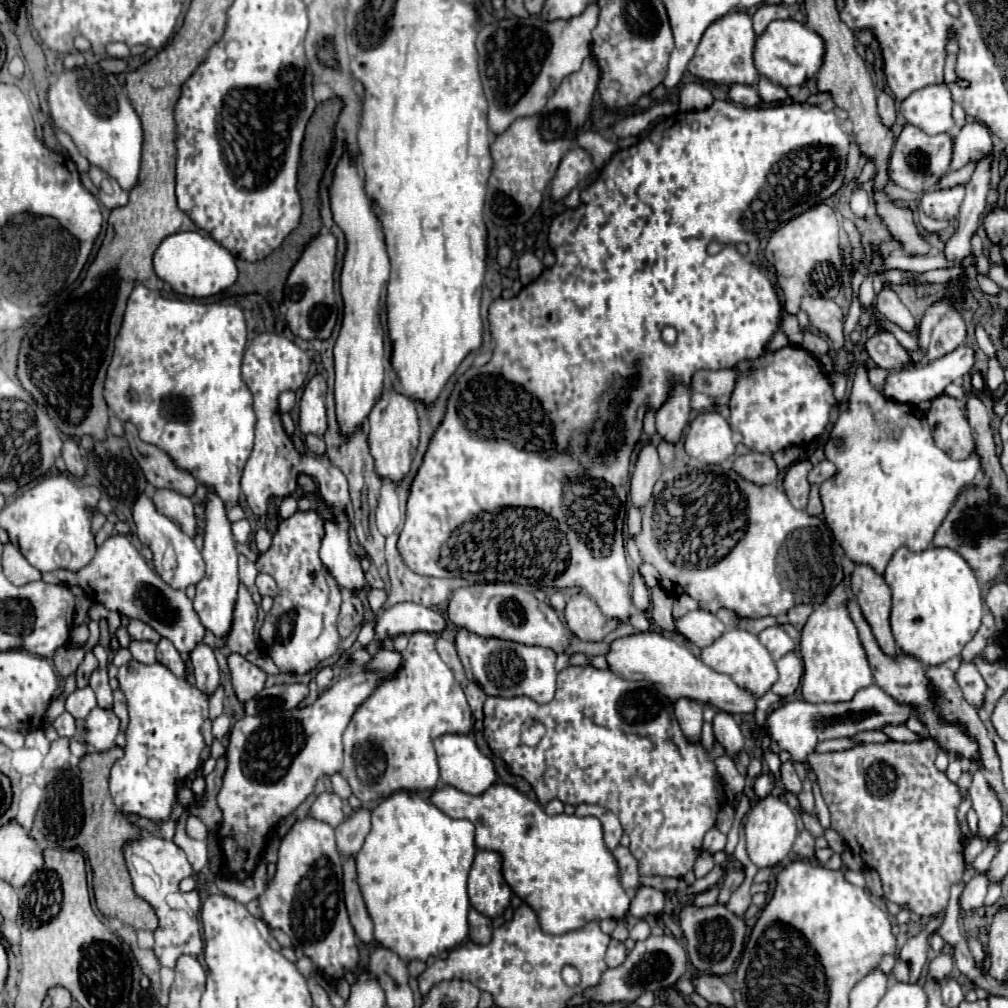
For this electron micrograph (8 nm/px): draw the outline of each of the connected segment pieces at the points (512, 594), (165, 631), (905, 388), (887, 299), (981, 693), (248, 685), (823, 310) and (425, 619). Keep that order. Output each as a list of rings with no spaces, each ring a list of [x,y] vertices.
[[[510,582],[474,584],[474,586],[458,588],[448,602],[446,614],[454,626],[466,628],[482,638],[500,638],[520,644],[544,646],[544,648],[552,648],[556,654],[564,652],[572,636],[570,630],[560,622],[558,614],[550,604],[538,602],[532,592]]]
[[[112,536],[98,548],[94,560],[78,572],[70,570],[54,570],[42,574],[44,582],[64,584],[64,586],[80,586],[92,600],[104,604],[108,610],[116,610],[128,618],[140,618],[148,622],[160,636],[168,638],[176,650],[182,654],[192,652],[196,644],[204,638],[204,626],[198,614],[192,608],[192,600],[184,594],[184,590],[176,590],[168,586],[142,558],[142,554],[132,546],[126,536]]]
[[[958,346],[952,354],[946,354],[940,360],[934,360],[927,365],[914,366],[912,370],[898,370],[888,378],[888,386],[884,386],[884,396],[888,400],[900,402],[900,404],[918,404],[922,400],[932,400],[944,392],[948,384],[960,382],[960,378],[968,376],[974,370],[976,352],[970,346]]]
[[[888,284],[882,286],[882,290],[880,290],[878,296],[876,296],[876,306],[878,306],[878,310],[880,310],[886,318],[890,318],[892,322],[896,322],[902,330],[906,330],[906,332],[914,332],[914,330],[916,330],[916,322],[914,322],[912,314],[910,314],[908,308],[900,302],[900,298],[898,298],[898,294],[892,290],[892,286],[888,286]]]
[[[962,662],[962,666],[956,672],[956,682],[964,690],[964,698],[968,698],[968,702],[972,706],[980,708],[984,704],[984,696],[986,696],[988,686],[972,662]]]
[[[228,656],[228,666],[232,672],[232,686],[240,704],[246,704],[246,700],[252,700],[264,688],[266,674],[244,656]]]
[[[812,296],[802,298],[802,310],[808,314],[810,324],[828,334],[828,338],[834,342],[834,348],[840,350],[844,346],[844,316],[842,310],[834,300],[816,300]]]
[[[400,602],[380,616],[376,624],[376,638],[386,640],[398,634],[442,632],[444,626],[446,622],[440,612],[414,602]]]

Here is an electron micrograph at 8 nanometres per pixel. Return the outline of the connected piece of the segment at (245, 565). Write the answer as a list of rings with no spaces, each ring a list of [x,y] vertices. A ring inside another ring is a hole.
[[[240,554],[240,560],[238,560],[238,572],[240,572],[240,580],[242,580],[242,584],[246,584],[248,588],[252,588],[258,570],[256,570],[254,562],[250,562],[244,554]]]

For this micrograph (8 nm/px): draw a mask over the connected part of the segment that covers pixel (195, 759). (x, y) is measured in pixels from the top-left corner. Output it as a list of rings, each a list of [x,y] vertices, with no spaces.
[[[130,660],[128,664],[118,668],[118,682],[120,690],[126,696],[128,702],[128,714],[130,724],[126,728],[126,748],[124,756],[112,766],[110,774],[110,794],[114,798],[114,804],[124,814],[136,814],[140,818],[146,818],[150,822],[166,822],[170,820],[174,800],[178,790],[182,788],[186,776],[194,772],[200,764],[200,752],[204,748],[202,738],[202,724],[208,718],[208,702],[210,696],[202,690],[198,690],[194,684],[190,684],[186,678],[176,678],[164,664],[140,664],[138,660]]]

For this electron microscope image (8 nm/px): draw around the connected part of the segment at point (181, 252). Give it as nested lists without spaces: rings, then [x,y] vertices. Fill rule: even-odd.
[[[176,232],[164,238],[154,254],[154,270],[164,282],[170,284],[175,293],[190,298],[214,296],[230,288],[238,278],[236,258],[222,244],[198,232]]]

